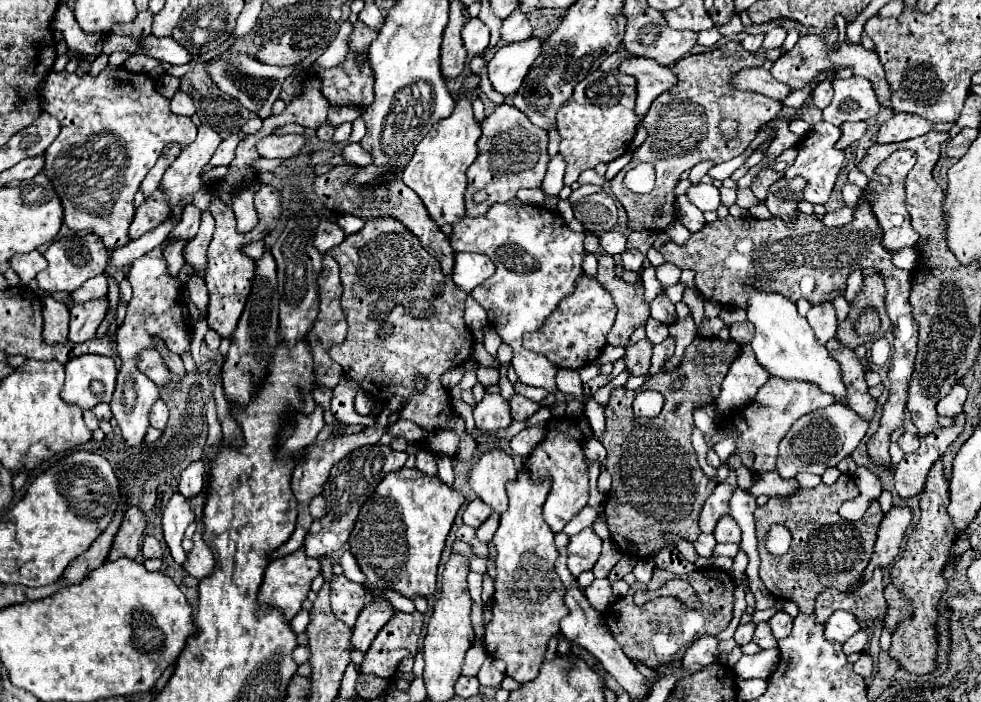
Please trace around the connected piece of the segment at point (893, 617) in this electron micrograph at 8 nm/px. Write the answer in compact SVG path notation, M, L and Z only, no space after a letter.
M888 584L884 588L884 598L888 602L888 610L882 620L882 628L886 628L892 634L904 618L912 616L912 602L894 584Z

